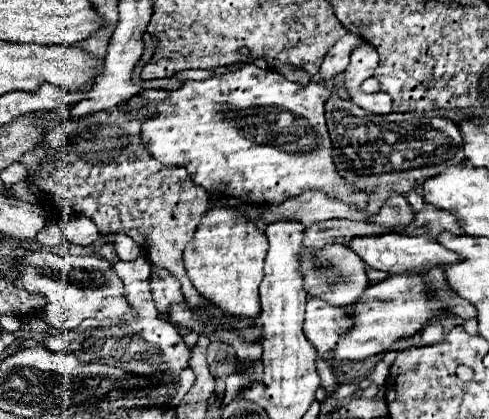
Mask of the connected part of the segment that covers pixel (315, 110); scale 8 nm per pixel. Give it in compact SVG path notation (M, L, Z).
M244 63L234 71L212 75L202 81L184 81L178 89L168 91L168 99L164 101L132 97L126 101L126 109L136 113L148 113L154 109L154 115L142 121L142 145L156 161L184 167L190 179L208 193L236 197L240 201L250 201L250 205L278 205L292 195L300 195L302 191L322 191L336 201L364 211L370 195L346 183L332 161L332 141L324 119L326 99L328 89L322 83L292 83L278 71L266 71L258 69L254 63Z

